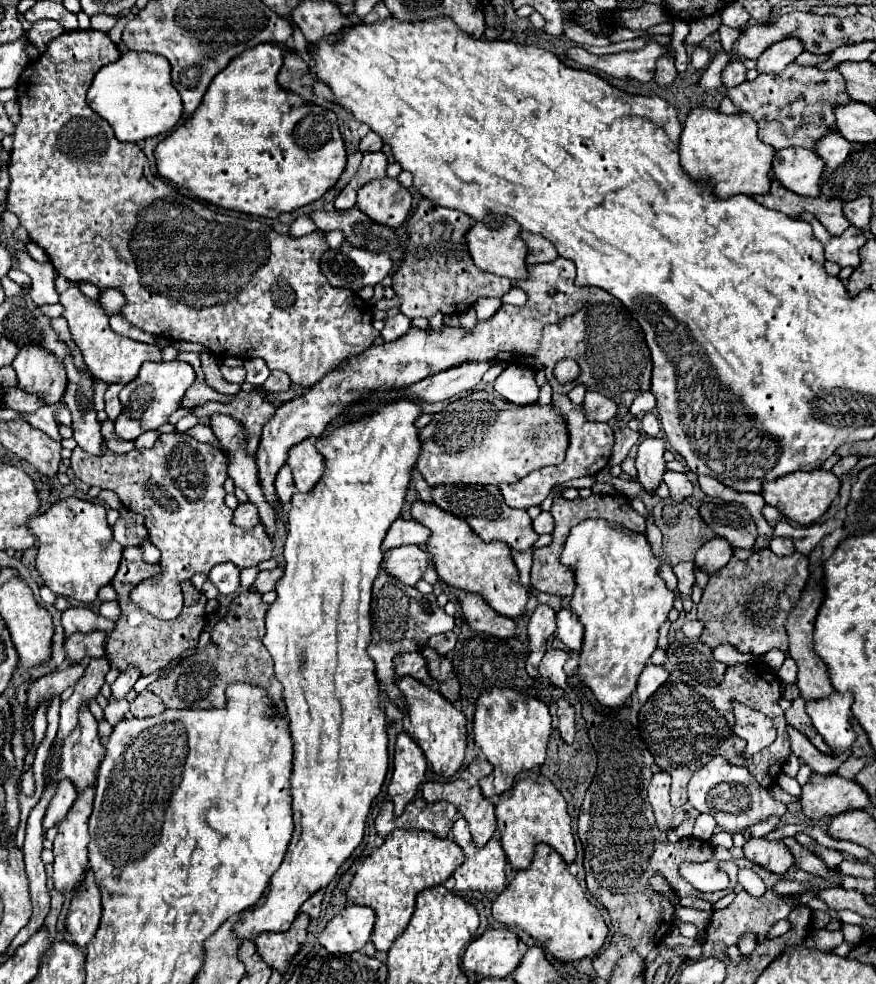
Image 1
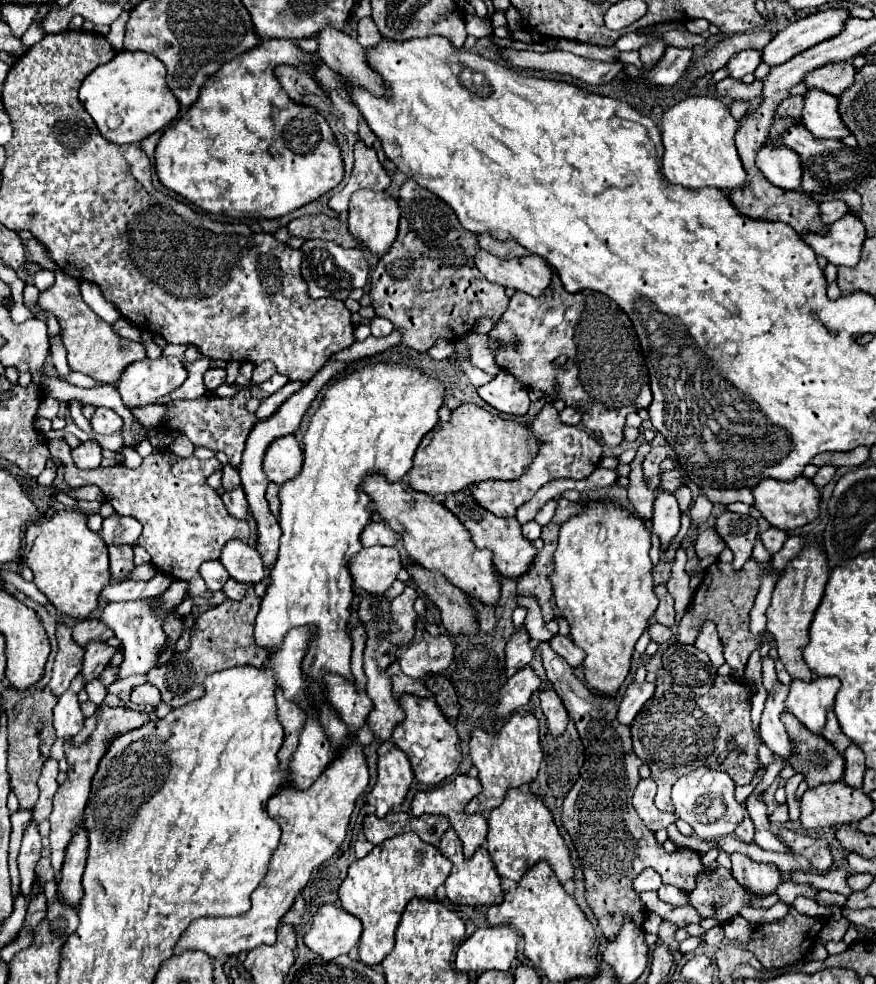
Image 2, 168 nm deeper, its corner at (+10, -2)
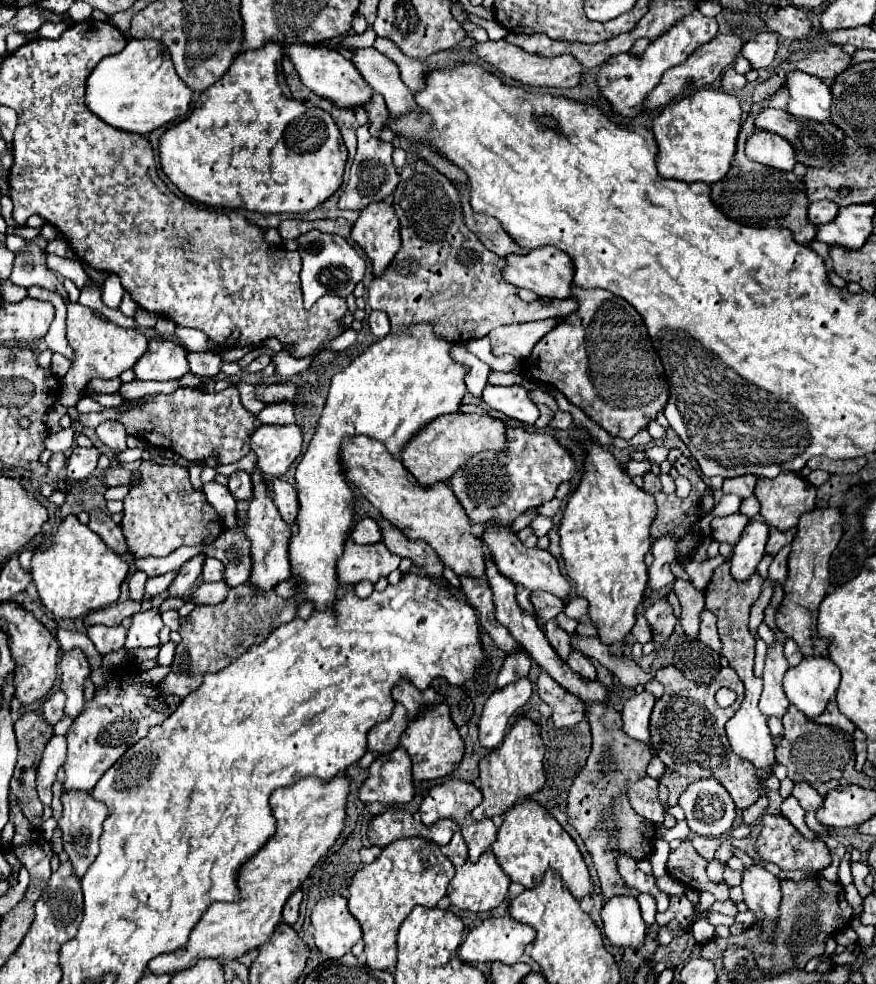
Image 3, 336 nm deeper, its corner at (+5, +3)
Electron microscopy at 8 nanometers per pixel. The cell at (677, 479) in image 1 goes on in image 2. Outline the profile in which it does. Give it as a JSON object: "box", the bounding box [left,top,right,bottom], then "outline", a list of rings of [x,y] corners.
{"box":[649,492,681,550],"outline":[[[661,492],[655,500],[655,512],[649,526],[651,532],[659,538],[659,550],[669,548],[671,540],[679,532],[679,524],[681,524],[679,520],[681,520],[681,512],[675,496],[669,492]]]}

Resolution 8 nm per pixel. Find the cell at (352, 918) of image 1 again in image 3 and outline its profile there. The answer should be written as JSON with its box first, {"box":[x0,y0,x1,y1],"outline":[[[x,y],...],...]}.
{"box":[310,895,362,959],"outline":[[[342,895],[320,899],[312,909],[310,919],[314,927],[314,943],[330,959],[340,959],[362,939],[362,927],[348,911]]]}

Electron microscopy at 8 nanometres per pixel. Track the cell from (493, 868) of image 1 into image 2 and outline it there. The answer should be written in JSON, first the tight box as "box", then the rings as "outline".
{"box":[439,828,503,906],"outline":[[[449,828],[445,832],[445,836],[441,838],[439,850],[445,858],[449,858],[453,862],[453,868],[449,872],[449,878],[445,882],[445,890],[447,890],[447,898],[453,904],[463,904],[463,906],[495,906],[503,902],[503,890],[501,890],[501,878],[495,872],[495,866],[487,854],[487,850],[479,848],[471,860],[467,860],[461,852],[461,840],[459,836],[453,832],[453,828]]]}

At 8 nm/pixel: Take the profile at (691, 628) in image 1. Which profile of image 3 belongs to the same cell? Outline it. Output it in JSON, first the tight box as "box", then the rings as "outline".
{"box":[632,613,654,643],"outline":[[[638,613],[636,617],[636,625],[632,627],[632,635],[640,641],[640,643],[648,643],[654,639],[654,631],[650,631],[650,623],[646,623],[644,615]]]}

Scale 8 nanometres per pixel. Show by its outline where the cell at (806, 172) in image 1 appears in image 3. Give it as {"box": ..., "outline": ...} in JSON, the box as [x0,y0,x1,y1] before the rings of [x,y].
{"box":[746,131,796,171],"outline":[[[756,131],[750,141],[746,141],[746,155],[762,165],[780,169],[780,171],[794,171],[796,155],[790,143],[780,135]]]}

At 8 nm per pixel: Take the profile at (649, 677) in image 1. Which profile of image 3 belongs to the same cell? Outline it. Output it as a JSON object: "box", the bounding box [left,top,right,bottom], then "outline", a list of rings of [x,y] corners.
{"box":[622,691,656,753],"outline":[[[642,691],[642,693],[632,695],[632,697],[626,701],[624,709],[622,709],[622,723],[624,723],[622,727],[624,727],[624,731],[626,731],[630,737],[634,737],[634,739],[646,743],[652,753],[656,753],[656,751],[652,749],[652,745],[650,741],[648,741],[648,739],[650,739],[648,721],[650,721],[650,713],[652,713],[654,701],[656,701],[656,699],[654,699],[652,693]]]}

